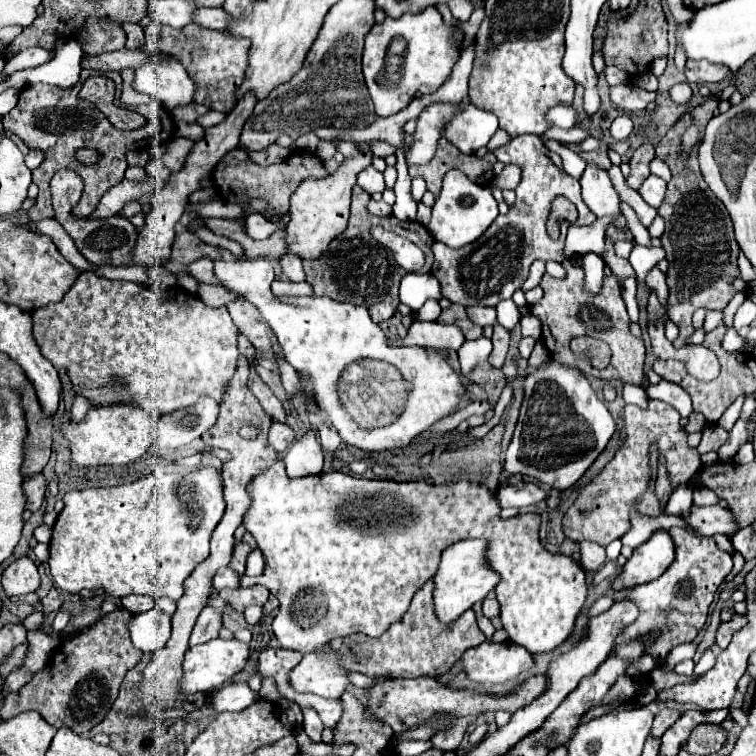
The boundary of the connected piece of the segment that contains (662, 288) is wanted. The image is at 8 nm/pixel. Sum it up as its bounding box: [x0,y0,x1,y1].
[646,267,668,313]

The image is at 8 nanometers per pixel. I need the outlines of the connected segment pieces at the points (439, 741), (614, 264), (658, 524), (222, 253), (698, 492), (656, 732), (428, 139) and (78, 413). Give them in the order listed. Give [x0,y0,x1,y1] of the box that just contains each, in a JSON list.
[[430,715,474,751],[602,239,636,280],[620,515,694,549],[168,231,234,295],[694,487,720,507],[650,709,682,739],[406,103,456,165],[72,395,90,423]]

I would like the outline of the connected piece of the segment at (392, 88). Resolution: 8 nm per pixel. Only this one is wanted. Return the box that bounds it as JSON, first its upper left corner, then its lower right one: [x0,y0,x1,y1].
[362,7,460,117]

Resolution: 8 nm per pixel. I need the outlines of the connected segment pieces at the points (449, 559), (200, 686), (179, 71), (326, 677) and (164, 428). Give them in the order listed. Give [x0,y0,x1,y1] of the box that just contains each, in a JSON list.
[[434,539,498,623],[182,639,250,693],[134,53,196,111],[290,653,350,697],[156,399,218,449]]

